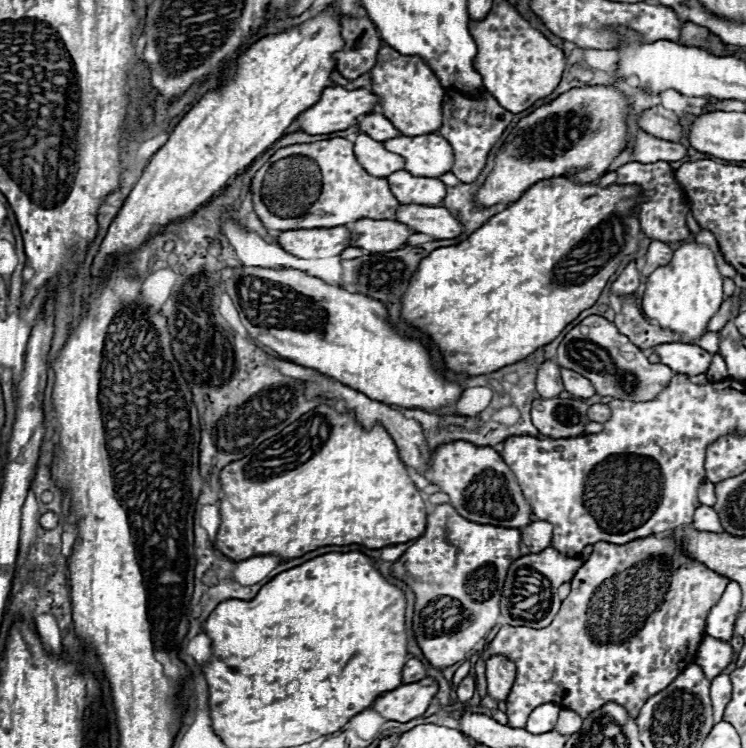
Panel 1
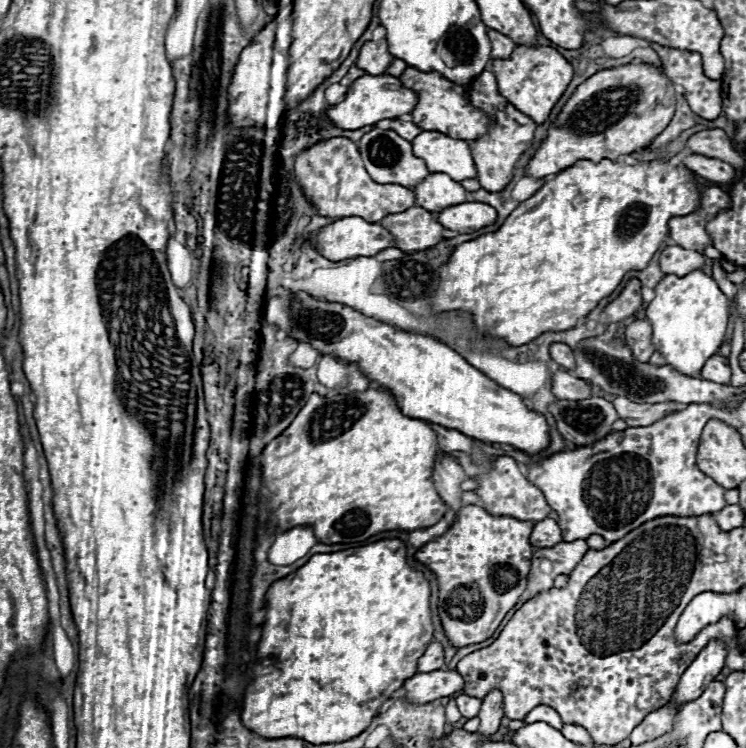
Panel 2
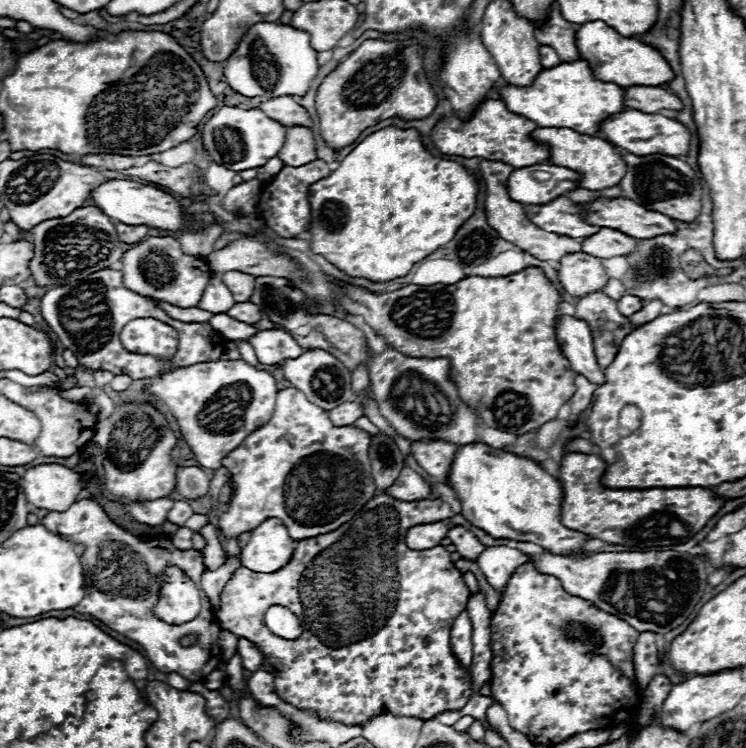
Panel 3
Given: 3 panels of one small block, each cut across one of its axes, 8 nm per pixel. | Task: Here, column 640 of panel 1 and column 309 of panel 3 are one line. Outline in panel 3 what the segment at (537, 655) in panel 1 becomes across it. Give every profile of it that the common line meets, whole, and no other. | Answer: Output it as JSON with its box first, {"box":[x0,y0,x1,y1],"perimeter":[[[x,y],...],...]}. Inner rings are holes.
{"box":[216,492,472,726],"perimeter":[[[382,492],[382,494],[374,496],[370,502],[366,502],[364,508],[358,514],[354,514],[354,518],[350,522],[346,522],[344,526],[332,530],[332,534],[320,534],[316,538],[300,540],[294,554],[292,554],[292,558],[290,558],[290,562],[288,562],[288,566],[284,566],[284,568],[280,568],[272,574],[260,574],[260,572],[252,572],[252,570],[240,566],[232,574],[232,578],[226,582],[224,590],[220,592],[220,610],[216,610],[218,622],[224,630],[254,642],[262,650],[262,654],[266,658],[262,668],[274,676],[276,692],[280,694],[280,698],[284,698],[286,702],[292,702],[294,706],[300,706],[300,708],[312,708],[322,718],[336,718],[338,722],[348,722],[348,724],[358,724],[360,726],[360,722],[364,722],[364,718],[368,718],[368,714],[380,714],[380,710],[392,710],[392,714],[412,714],[412,716],[418,716],[418,718],[424,718],[424,720],[430,720],[436,714],[446,712],[446,710],[460,710],[470,700],[472,688],[470,688],[468,670],[460,664],[460,660],[450,650],[450,630],[452,630],[452,624],[454,624],[456,616],[466,608],[470,592],[468,592],[468,586],[464,584],[462,572],[452,564],[450,553],[443,546],[438,545],[427,551],[413,551],[413,554],[412,550],[406,546],[406,534],[412,526],[438,522],[438,520],[448,520],[452,516],[454,516],[454,512],[440,498],[404,502],[404,500],[396,500],[390,494]],[[272,604],[288,606],[298,616],[298,620],[304,628],[304,634],[300,636],[300,640],[282,640],[282,638],[272,634],[267,629],[266,624],[264,624],[264,614]]]}

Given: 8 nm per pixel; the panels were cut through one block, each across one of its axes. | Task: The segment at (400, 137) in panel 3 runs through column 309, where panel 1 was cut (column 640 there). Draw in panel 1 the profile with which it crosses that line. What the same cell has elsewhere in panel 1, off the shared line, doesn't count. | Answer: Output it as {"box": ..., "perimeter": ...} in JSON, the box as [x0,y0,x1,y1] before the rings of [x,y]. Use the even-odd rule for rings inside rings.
{"box":[400,176,642,376],"perimeter":[[[560,176],[560,178],[548,178],[548,180],[540,180],[534,186],[530,186],[516,202],[512,202],[504,212],[498,212],[496,216],[492,216],[486,224],[482,224],[476,232],[472,232],[466,240],[462,240],[460,244],[454,246],[446,246],[446,248],[436,248],[434,252],[430,252],[418,266],[416,274],[412,276],[412,282],[402,298],[402,310],[400,310],[400,318],[410,326],[410,328],[418,328],[424,336],[430,338],[430,342],[440,350],[440,356],[444,360],[446,370],[454,372],[454,374],[464,374],[464,376],[482,376],[482,374],[490,374],[496,372],[504,366],[510,366],[512,362],[520,362],[520,358],[526,358],[528,354],[532,354],[536,348],[550,344],[564,328],[566,324],[570,324],[574,318],[578,318],[580,312],[592,308],[596,304],[596,300],[600,298],[608,278],[616,272],[616,268],[620,266],[620,262],[638,252],[638,234],[640,234],[640,222],[638,216],[634,214],[634,206],[642,200],[640,196],[640,188],[638,186],[606,186],[606,188],[598,188],[596,184],[574,184],[570,178]]]}

